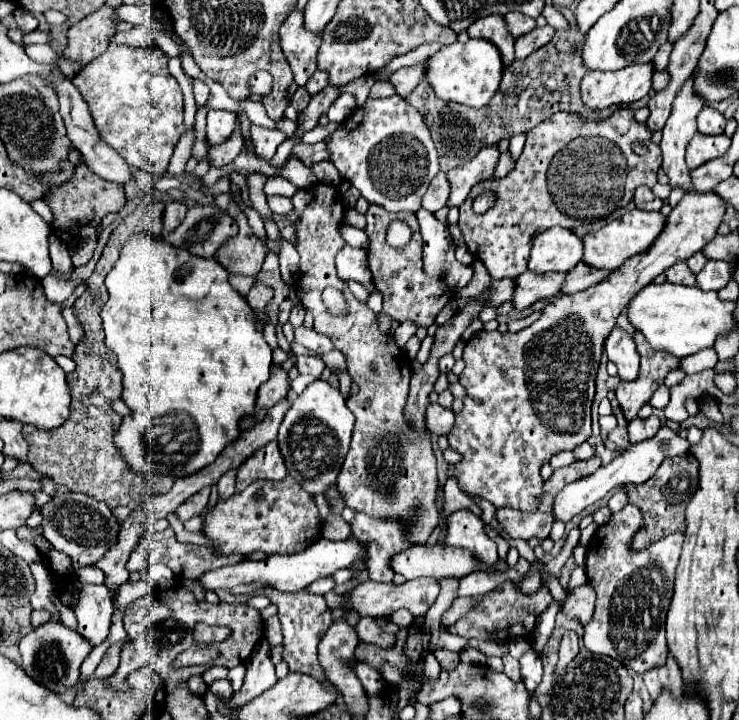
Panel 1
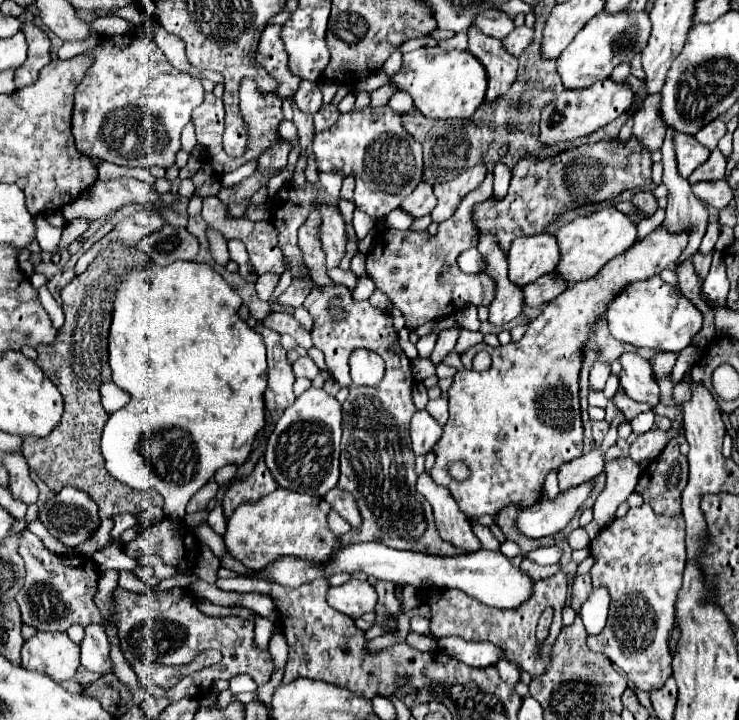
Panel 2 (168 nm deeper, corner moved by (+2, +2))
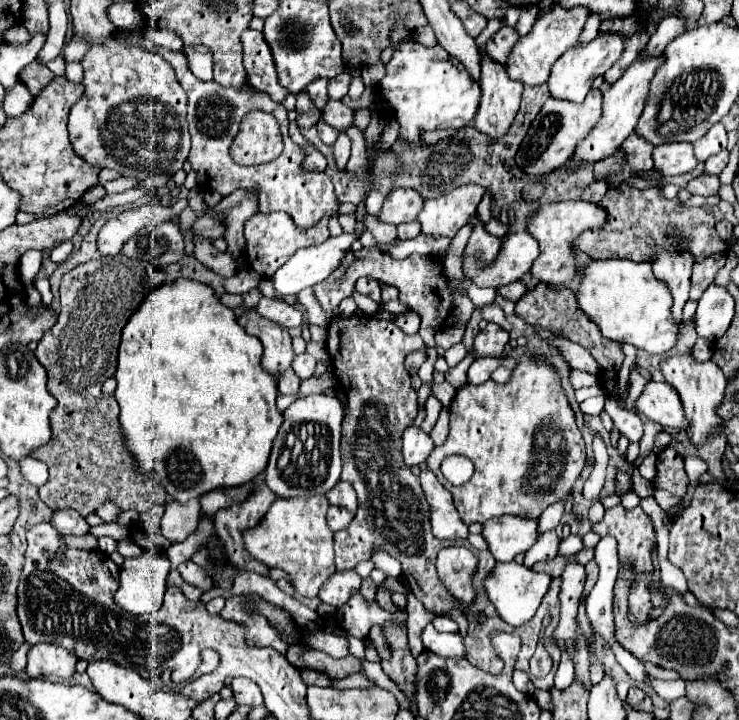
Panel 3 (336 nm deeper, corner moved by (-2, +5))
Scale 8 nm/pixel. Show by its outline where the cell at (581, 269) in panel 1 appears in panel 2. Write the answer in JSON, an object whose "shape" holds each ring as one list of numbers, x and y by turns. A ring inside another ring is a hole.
{"shape":[[550,273,546,277,540,277,538,281,524,287,526,307,544,305,544,303,556,299,566,287,568,287,568,281,562,281,562,277,558,277,558,273]]}

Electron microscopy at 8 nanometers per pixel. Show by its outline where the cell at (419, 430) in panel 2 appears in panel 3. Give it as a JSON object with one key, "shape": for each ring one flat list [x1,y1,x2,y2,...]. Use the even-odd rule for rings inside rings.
{"shape":[[410,426,404,430,402,456,404,456,404,462,408,468,422,464,428,458,428,454,432,452,432,448,434,448,434,444,432,444,430,436,424,434,418,426]]}

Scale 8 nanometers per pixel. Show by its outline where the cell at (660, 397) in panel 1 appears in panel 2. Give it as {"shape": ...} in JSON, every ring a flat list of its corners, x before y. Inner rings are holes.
{"shape":[[692,343,679,353,676,365,671,372,671,380,673,383,679,382,688,367,693,366,697,362,699,352,699,346]]}

